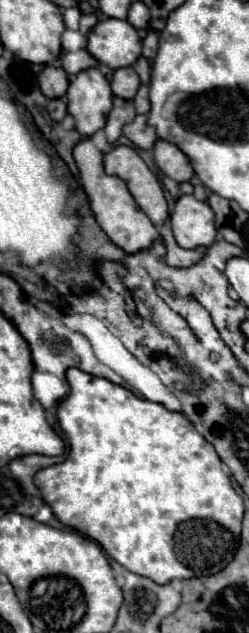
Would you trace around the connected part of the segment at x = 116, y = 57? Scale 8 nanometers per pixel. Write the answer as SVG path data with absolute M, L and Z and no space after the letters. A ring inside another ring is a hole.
M101 19L87 39L87 51L111 69L129 67L141 55L141 39L127 21Z

